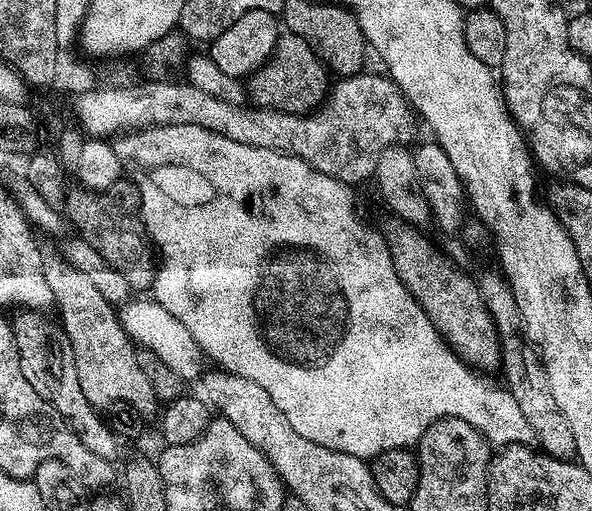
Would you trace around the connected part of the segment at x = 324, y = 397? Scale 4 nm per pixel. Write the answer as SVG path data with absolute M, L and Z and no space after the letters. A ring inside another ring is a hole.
M164 124L161 128L145 128L121 135L114 147L127 179L136 185L140 195L140 215L144 218L147 235L158 249L156 280L150 289L156 303L170 310L170 314L174 314L174 318L178 318L178 322L182 322L182 326L186 326L186 330L194 334L194 342L207 359L209 356L210 359L217 360L220 363L217 365L226 373L245 376L258 382L266 390L266 394L274 398L274 406L278 406L278 410L286 414L286 422L290 422L290 426L298 434L302 434L302 438L310 438L310 442L318 442L318 446L367 461L386 450L411 449L436 419L453 416L480 432L492 446L536 444L534 430L530 430L530 422L526 422L519 407L460 408L460 404L464 404L464 392L456 396L456 392L452 392L452 388L448 388L448 384L440 380L440 376L444 376L444 368L448 368L448 354L452 349L436 333L422 306L418 306L418 302L404 289L403 282L394 270L387 239L383 235L375 236L356 217L356 212L352 209L351 187L314 170L302 158L291 156L288 152L246 146L222 134L202 130L202 126Z

